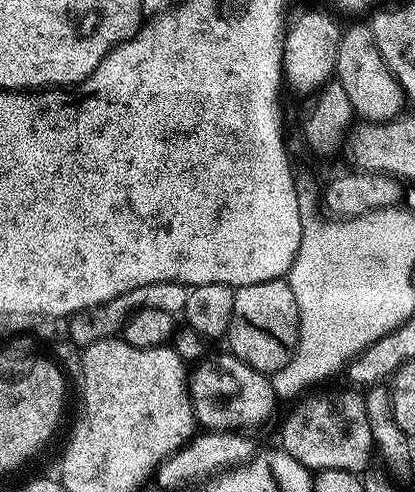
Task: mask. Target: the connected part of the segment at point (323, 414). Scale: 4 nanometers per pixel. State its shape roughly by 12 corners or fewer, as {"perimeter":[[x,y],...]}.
{"perimeter":[[360,392],[305,395],[283,451],[303,468],[374,460]]}

